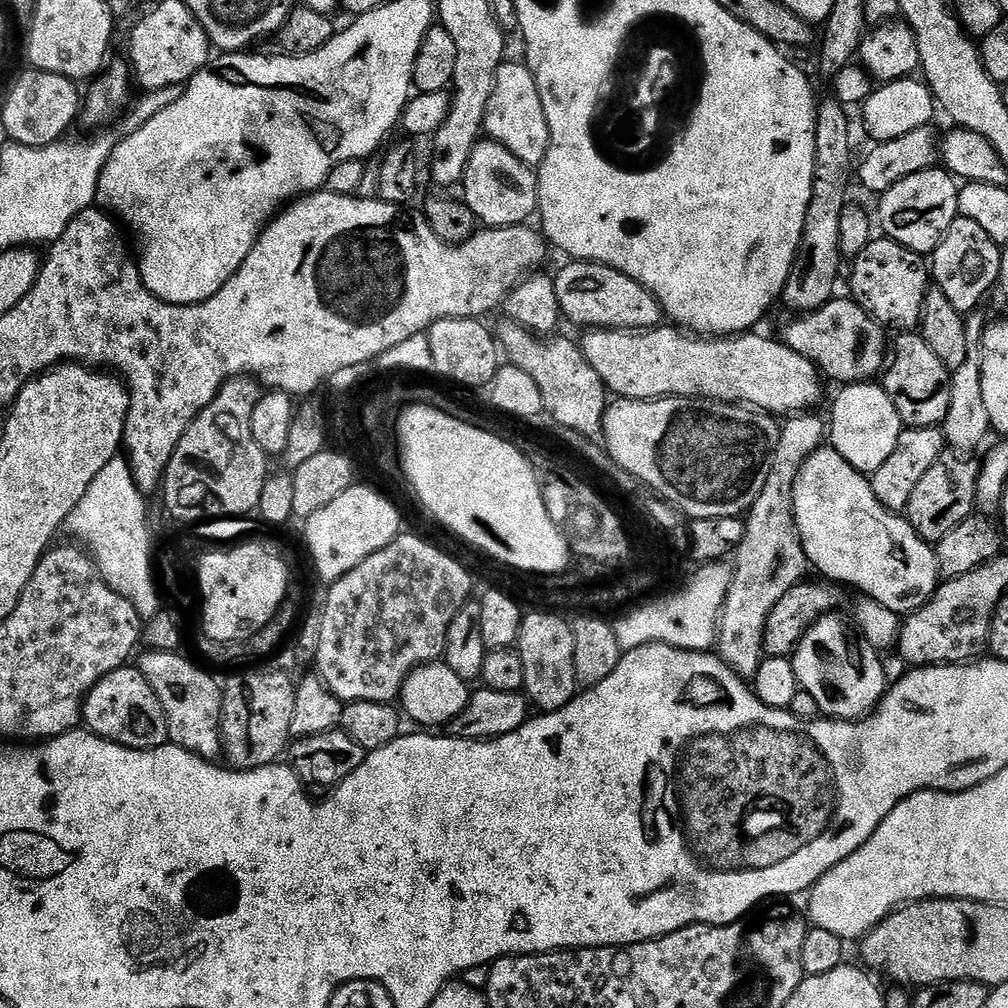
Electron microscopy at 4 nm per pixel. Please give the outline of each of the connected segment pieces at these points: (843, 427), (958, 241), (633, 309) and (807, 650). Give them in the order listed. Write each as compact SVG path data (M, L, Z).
M876 382L851 385L852 400L840 400L832 408L832 424L830 420L830 444L836 449L850 466L859 472L871 474L894 454L894 446L898 446L898 438L902 425L898 418L898 410L894 410L894 402L890 394Z
M957 216L956 221L946 230L940 244L930 256L930 276L935 287L950 298L950 306L961 314L972 314L977 311L980 299L988 291L997 287L1000 279L1000 254L1002 248L974 222L965 216Z
M577 260L568 262L560 273L555 273L554 279L561 317L567 323L569 320L577 324L580 330L611 328L647 332L665 323L664 308L654 293L616 268L594 264L591 260Z
M836 615L819 620L800 640L791 657L794 674L803 690L794 694L790 711L800 720L814 720L821 713L833 720L865 720L875 712L885 694L881 653L870 646L851 619Z

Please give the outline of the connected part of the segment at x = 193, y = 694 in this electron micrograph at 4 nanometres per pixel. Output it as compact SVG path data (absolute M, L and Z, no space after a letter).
M142 652L139 653L138 667L146 682L150 682L154 694L158 694L158 702L162 702L169 741L204 760L219 761L222 756L220 711L224 697L221 681L195 668L180 652Z

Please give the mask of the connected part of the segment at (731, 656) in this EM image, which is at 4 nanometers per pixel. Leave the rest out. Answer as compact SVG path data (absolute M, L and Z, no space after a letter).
M793 414L783 421L778 450L774 454L774 462L770 470L770 478L766 478L766 487L762 490L758 502L754 502L754 506L746 513L744 537L735 550L734 559L731 561L733 564L730 564L732 577L728 583L724 609L720 612L718 655L741 678L755 677L756 673L760 671L760 663L766 658L764 631L768 629L770 614L774 610L774 606L778 604L779 599L786 595L786 590L790 590L795 584L801 583L805 579L804 571L809 571L810 568L794 518L792 482L795 480L797 471L804 459L817 452L826 440L825 421L823 424L818 417L812 415L816 414Z

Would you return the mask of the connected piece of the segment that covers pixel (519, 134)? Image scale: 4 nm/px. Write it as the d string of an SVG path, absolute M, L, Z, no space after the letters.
M505 62L500 65L494 78L490 102L486 106L484 132L487 139L506 146L506 150L510 150L510 154L524 164L539 166L546 158L550 146L550 126L546 122L546 110L542 106L534 74L528 69L527 63Z

